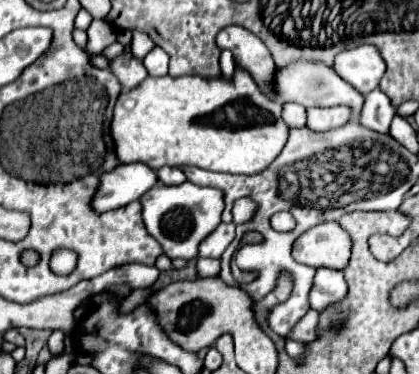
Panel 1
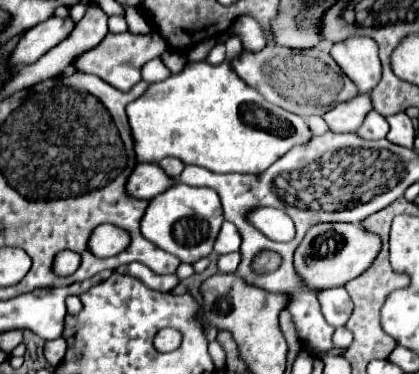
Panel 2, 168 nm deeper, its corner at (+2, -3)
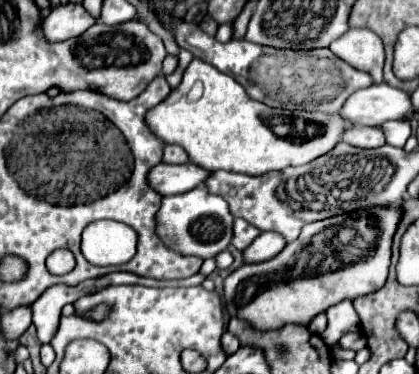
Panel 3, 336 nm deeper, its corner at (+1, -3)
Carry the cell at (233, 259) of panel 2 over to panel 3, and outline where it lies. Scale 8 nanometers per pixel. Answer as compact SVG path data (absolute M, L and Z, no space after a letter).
M264 232L260 234L246 250L242 250L242 260L244 264L258 264L274 258L282 248L286 246L284 238L276 232Z

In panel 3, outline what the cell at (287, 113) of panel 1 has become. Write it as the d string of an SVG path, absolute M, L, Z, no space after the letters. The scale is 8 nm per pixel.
M348 126L342 134L342 140L358 146L358 148L378 148L384 144L384 134L382 128L358 128L358 126Z

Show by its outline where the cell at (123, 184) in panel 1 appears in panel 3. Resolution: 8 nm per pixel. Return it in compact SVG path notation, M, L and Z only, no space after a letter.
M192 162L186 164L156 164L148 172L148 186L156 190L160 196L170 196L170 194L182 194L194 186L200 186L208 172Z

